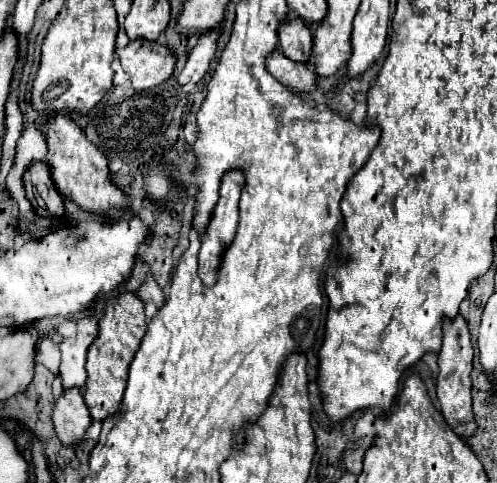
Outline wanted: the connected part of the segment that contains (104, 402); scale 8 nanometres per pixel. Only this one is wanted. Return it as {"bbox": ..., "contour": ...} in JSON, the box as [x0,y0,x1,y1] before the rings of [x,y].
{"bbox":[85,292,145,420],"contour":[[[123,292],[105,304],[105,312],[99,320],[99,334],[87,352],[87,384],[85,384],[85,404],[93,420],[105,420],[107,416],[119,412],[121,398],[125,392],[129,362],[133,360],[141,338],[145,336],[145,306],[141,298],[133,292]]]}

